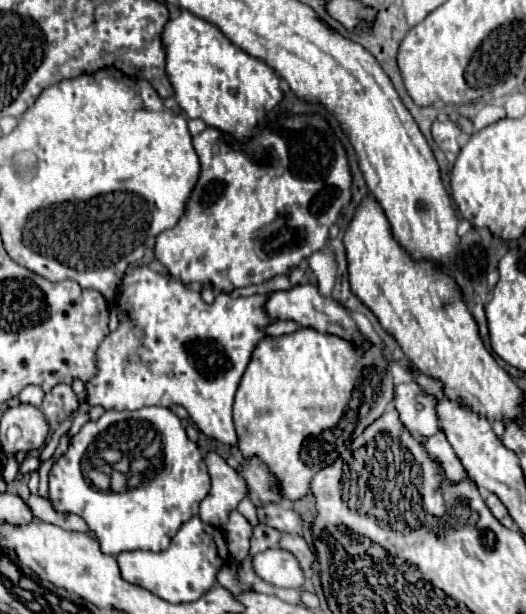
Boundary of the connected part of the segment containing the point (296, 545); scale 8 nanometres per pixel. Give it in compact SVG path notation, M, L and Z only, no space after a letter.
M283 534L281 540L279 540L279 548L291 552L303 570L309 570L311 564L313 564L313 552L311 548L307 546L307 542L301 538L301 536L291 536L291 534Z

